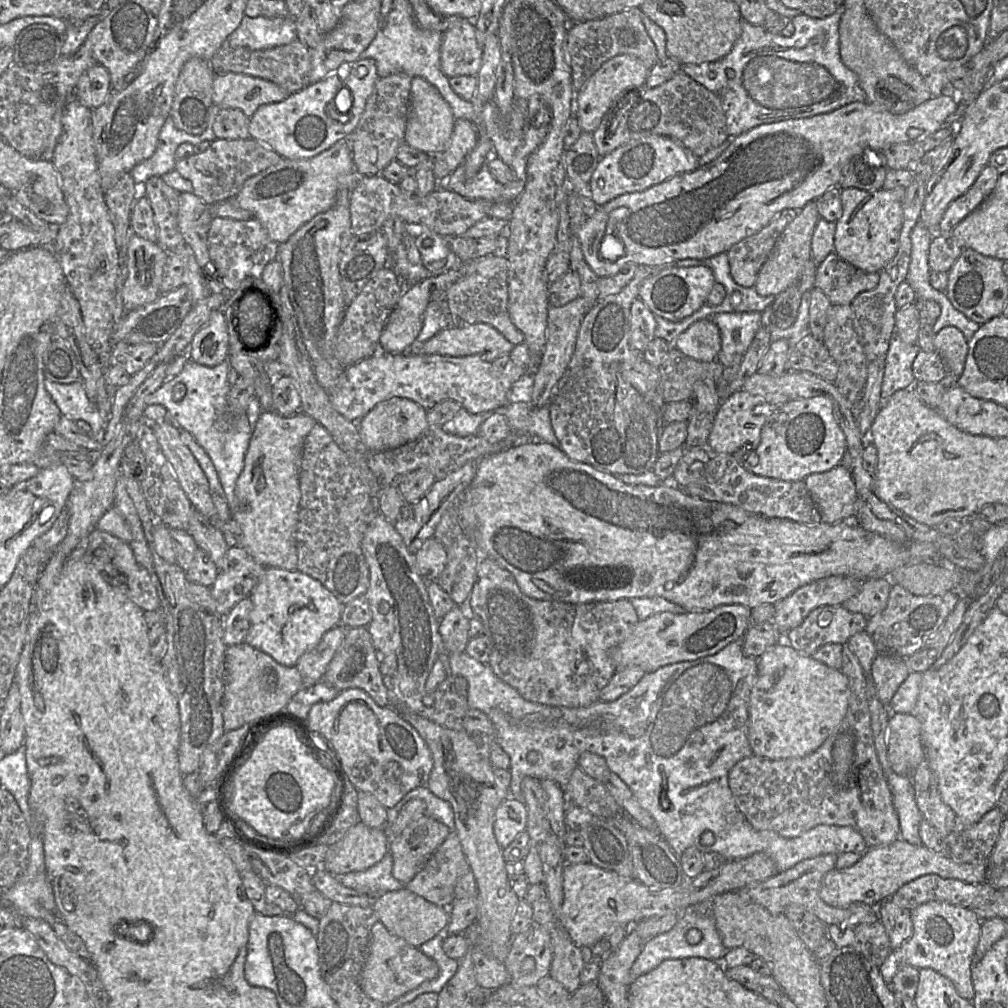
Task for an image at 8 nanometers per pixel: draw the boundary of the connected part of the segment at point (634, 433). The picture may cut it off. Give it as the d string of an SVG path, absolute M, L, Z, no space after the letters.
M675 261L660 265L638 265L633 278L618 293L597 299L585 313L570 362L547 405L553 431L560 443L559 448L571 460L590 464L612 475L640 475L653 470L660 455L659 437L664 423L643 396L623 379L621 366L644 360L642 352L630 344L630 307L634 299L638 298L640 283L663 270L675 267Z

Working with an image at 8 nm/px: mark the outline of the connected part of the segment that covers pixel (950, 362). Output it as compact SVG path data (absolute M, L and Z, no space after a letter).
M953 326L944 327L934 335L933 343L948 373L958 379L964 371L968 352L968 343L962 332Z

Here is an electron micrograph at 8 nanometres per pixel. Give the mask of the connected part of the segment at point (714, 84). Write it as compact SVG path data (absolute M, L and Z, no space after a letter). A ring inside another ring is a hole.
M842 4L832 15L825 18L813 18L804 14L795 16L790 19L794 27L794 33L790 37L771 33L761 26L742 20L741 34L726 56L714 62L682 65L680 71L720 97L726 118L726 131L731 138L762 124L808 118L832 112L853 102L865 102L866 94L857 75L849 70L840 58L839 23L844 11ZM818 34L826 35L825 43L812 45L811 39ZM728 69L734 72L734 78L727 77Z

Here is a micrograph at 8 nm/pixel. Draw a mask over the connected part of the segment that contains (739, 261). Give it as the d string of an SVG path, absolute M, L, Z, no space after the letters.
M798 211L780 212L759 232L734 244L727 252L730 275L742 287L754 287L758 273L774 249L778 238L797 216Z

